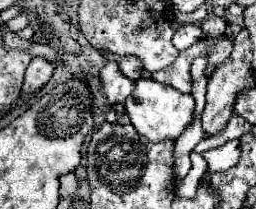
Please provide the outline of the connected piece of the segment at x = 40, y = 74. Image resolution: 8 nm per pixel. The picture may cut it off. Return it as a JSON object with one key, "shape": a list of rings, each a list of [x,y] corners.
{"shape":[[[32,58],[32,62],[26,68],[26,78],[24,78],[24,86],[22,92],[28,98],[32,92],[36,92],[38,88],[42,88],[54,74],[54,64],[50,64],[44,58]]]}

